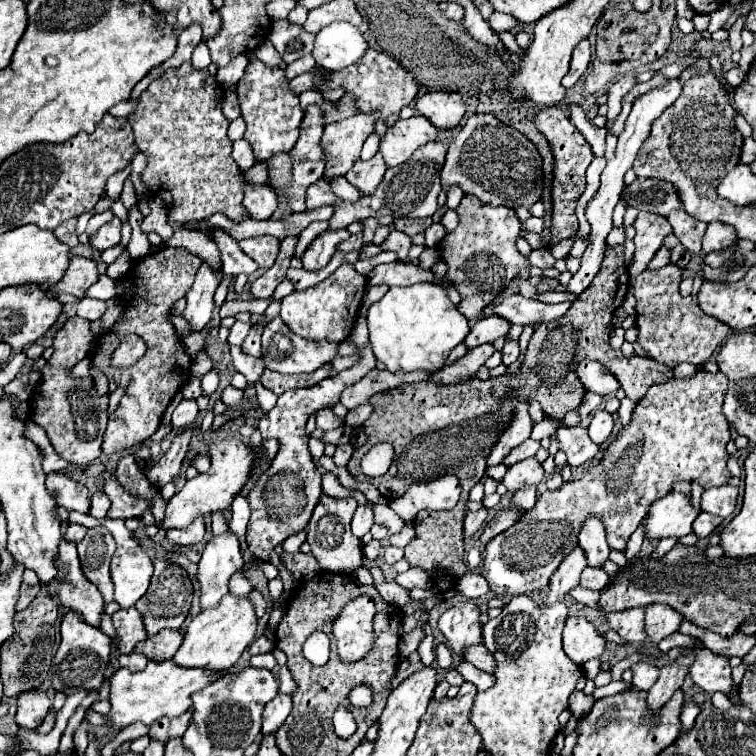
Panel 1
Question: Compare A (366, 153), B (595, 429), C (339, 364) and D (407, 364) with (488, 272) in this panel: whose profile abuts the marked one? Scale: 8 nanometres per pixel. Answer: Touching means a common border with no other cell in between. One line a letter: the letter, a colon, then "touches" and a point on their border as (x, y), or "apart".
A: apart
B: apart
C: apart
D: touches (461, 313)

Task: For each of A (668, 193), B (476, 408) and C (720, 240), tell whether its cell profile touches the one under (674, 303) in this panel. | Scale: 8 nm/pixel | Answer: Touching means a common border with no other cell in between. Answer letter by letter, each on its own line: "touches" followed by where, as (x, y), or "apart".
A: apart
B: touches (660, 362)
C: apart

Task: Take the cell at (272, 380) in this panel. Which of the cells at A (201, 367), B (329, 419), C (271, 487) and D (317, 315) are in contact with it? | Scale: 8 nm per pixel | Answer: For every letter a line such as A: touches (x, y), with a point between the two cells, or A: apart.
A: apart
B: apart
C: touches (303, 387)
D: apart

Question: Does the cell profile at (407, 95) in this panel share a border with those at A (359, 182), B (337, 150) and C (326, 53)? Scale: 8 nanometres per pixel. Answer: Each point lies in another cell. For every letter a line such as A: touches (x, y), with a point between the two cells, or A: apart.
A: apart
B: touches (372, 112)
C: touches (348, 66)

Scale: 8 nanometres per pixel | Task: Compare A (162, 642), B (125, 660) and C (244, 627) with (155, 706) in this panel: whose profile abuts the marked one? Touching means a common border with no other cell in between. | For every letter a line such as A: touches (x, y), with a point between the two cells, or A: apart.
A: touches (160, 660)
B: touches (134, 670)
C: touches (196, 667)

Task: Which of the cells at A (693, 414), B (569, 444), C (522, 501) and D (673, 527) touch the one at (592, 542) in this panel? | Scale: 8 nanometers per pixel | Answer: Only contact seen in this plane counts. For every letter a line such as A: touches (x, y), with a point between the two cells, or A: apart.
A: touches (602, 523)
B: apart
C: apart
D: apart

